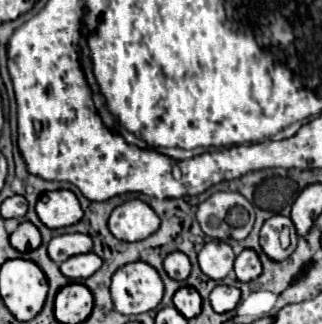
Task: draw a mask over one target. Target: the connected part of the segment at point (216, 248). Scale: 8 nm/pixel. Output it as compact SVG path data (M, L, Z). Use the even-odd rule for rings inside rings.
M210 241L198 253L198 265L202 273L214 281L222 281L232 271L234 259L236 255L232 247L224 241Z

